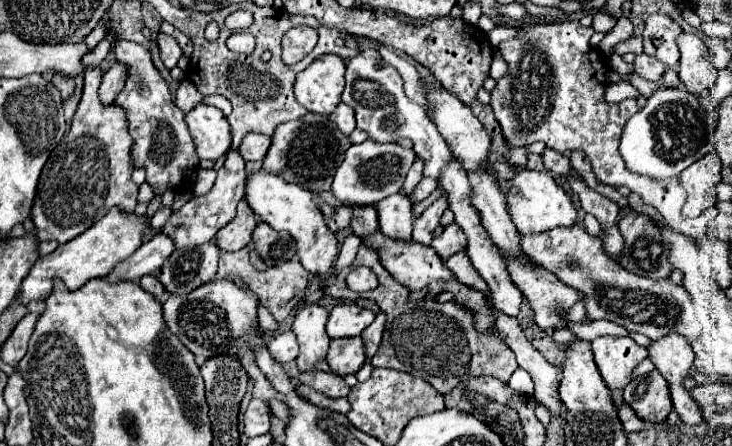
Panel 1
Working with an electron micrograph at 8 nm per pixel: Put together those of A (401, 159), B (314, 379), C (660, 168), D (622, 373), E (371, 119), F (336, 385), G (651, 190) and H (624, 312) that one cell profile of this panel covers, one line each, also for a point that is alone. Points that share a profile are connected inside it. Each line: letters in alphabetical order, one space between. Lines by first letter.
A
B F
C
D
E
G
H

